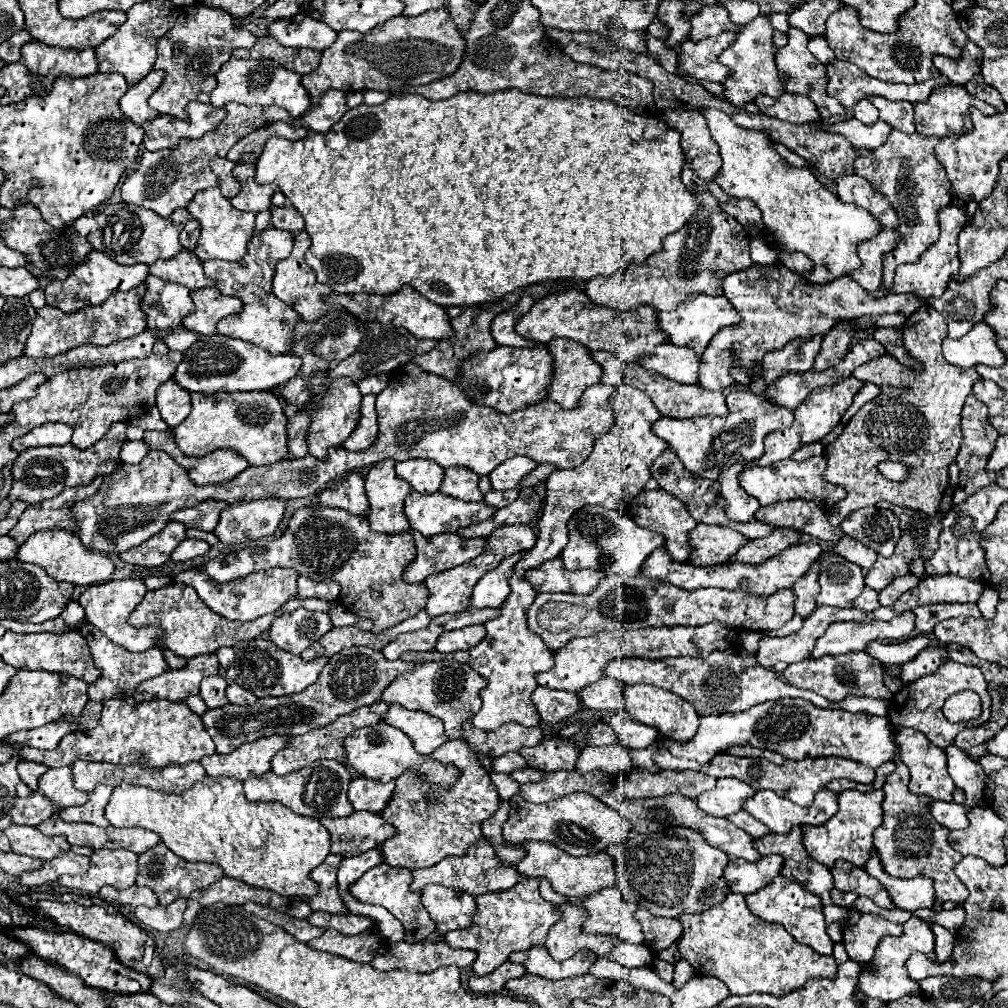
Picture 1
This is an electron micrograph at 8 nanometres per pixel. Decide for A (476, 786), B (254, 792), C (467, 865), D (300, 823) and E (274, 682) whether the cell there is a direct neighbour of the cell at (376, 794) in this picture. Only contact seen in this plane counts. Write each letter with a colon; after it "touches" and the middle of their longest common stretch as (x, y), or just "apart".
A: touches (390, 798)
B: touches (348, 796)
C: apart
D: apart
E: apart

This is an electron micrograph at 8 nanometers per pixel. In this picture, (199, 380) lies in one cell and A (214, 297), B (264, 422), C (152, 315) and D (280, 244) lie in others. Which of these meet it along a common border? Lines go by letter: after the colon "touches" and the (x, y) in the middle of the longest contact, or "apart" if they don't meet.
A: touches (206, 335)
B: touches (228, 392)
C: apart
D: touches (253, 344)

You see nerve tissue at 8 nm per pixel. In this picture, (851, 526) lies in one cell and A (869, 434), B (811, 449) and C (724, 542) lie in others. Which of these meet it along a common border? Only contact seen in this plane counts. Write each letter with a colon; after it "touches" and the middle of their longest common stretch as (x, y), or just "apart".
A: touches (854, 510)
B: apart
C: apart

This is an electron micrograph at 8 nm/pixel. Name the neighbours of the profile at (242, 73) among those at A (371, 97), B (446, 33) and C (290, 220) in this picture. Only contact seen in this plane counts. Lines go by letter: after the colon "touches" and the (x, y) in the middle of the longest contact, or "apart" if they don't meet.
A: apart
B: touches (306, 90)
C: apart

